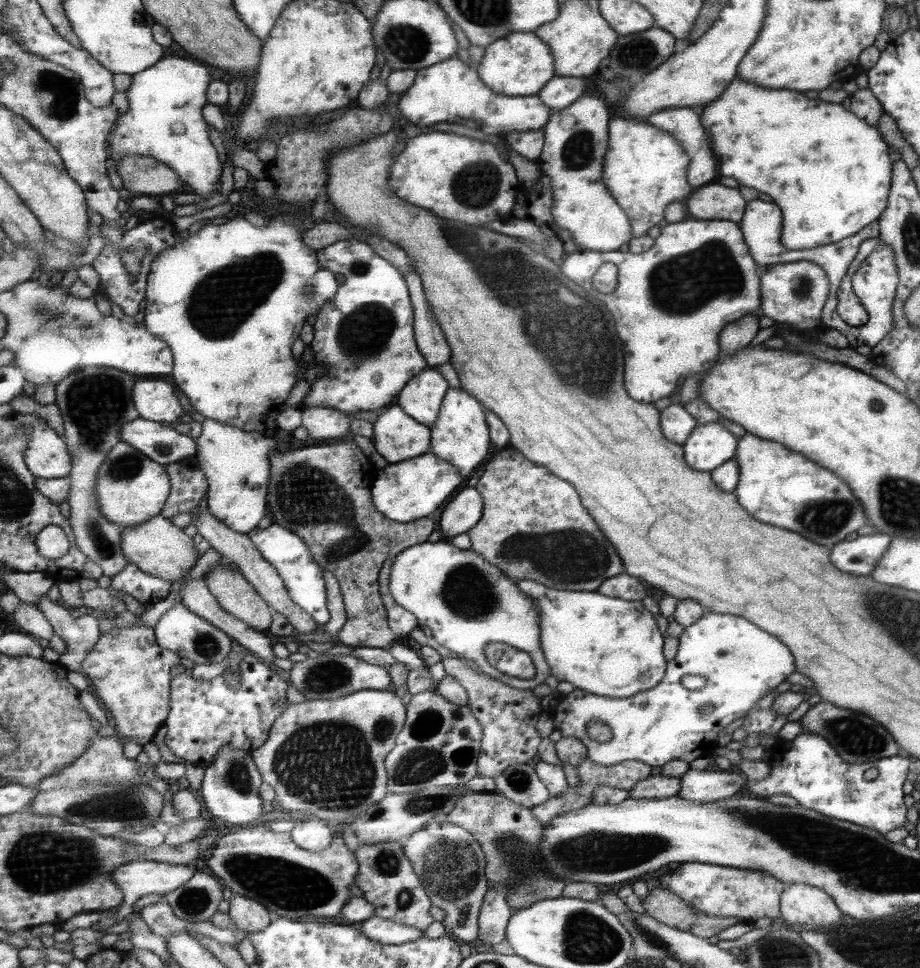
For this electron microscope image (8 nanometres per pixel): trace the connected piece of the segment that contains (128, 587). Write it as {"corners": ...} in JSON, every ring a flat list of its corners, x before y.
{"corners":[[135,563,111,578,111,588,134,596,143,605,157,604,171,594,172,582,143,572]]}

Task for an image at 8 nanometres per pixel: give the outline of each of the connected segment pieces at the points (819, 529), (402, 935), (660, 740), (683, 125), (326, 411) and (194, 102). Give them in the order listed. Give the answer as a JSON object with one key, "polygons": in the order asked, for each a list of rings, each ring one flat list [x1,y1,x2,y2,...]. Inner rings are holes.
{"polygons":[[[743,433,735,447,734,461,738,465,738,484,734,495,738,503,763,524,787,528,831,548,849,532,855,532,866,522,862,505,835,474,805,460,797,452,789,452,781,444]],[[371,916,358,923,359,930,369,939,379,944,398,945,421,937,421,930,397,924,377,916]],[[705,610,703,617,698,622,683,629,677,638,677,643,676,657,666,662,666,674,659,681,659,685,625,699,597,697,575,689,566,696,561,695,558,701,549,708,553,729,559,730,561,737,574,736,577,738,586,748,586,758,599,766,613,767,615,764,629,760,651,767,661,767,671,760,689,762,694,757,711,755,717,746,715,736,719,734,719,730,744,716,755,703,761,701,769,691,775,690,779,684,785,682,785,678,793,672,793,658,789,650,779,640,775,640,773,636,769,636,763,630,757,630,757,626,753,626,751,622,739,616],[687,674,705,678,705,685,697,691,686,690,680,684,680,679],[705,705,709,705,712,709,702,714,700,708],[593,718,609,726,612,732,610,740,598,742,587,737,586,723]],[[671,107,662,108,645,118,655,128,671,133,679,141,679,146,689,156,686,181,692,187,708,185,717,174,700,115,694,107]],[[302,406,303,427,317,443,349,439,350,421,347,414,331,407]],[[165,56,155,66,135,74,133,84,126,92,129,109,117,120,109,144,110,158,115,162,115,170,118,170,119,162,125,156,151,156,179,174,181,181,188,188,188,196,214,194,223,175,223,166,217,148,209,140,209,126,201,114,203,106,209,103,207,89,212,82,209,68,179,56]]]}

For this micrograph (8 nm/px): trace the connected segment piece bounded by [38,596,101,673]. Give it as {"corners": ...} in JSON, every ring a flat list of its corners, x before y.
{"corners":[[42,596,38,607,51,622,54,632,66,644,66,651,60,660,62,667,67,668,69,672,83,673,83,660,100,640,99,620,88,614,75,619,69,608,60,606,48,596]]}

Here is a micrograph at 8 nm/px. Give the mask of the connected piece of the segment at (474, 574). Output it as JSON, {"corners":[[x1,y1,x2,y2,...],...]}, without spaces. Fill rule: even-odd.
{"corners":[[425,541,398,552,393,557,394,564,390,570,390,584,388,591,394,601,410,612,418,622,419,628,428,628,432,638,437,644,455,653,457,658,463,658,474,662,481,672,499,681,507,687,518,690,532,690,537,685,544,683,550,676,550,669,546,658,543,657,542,644,539,640,539,617,537,617,534,604,526,593,523,593,515,582,510,581,498,568,483,560,479,553,469,549,458,549,451,543,443,541],[489,642,501,642,516,650,525,652,532,661,535,674,531,680,519,680,507,677,489,666,483,657,483,648]]}

